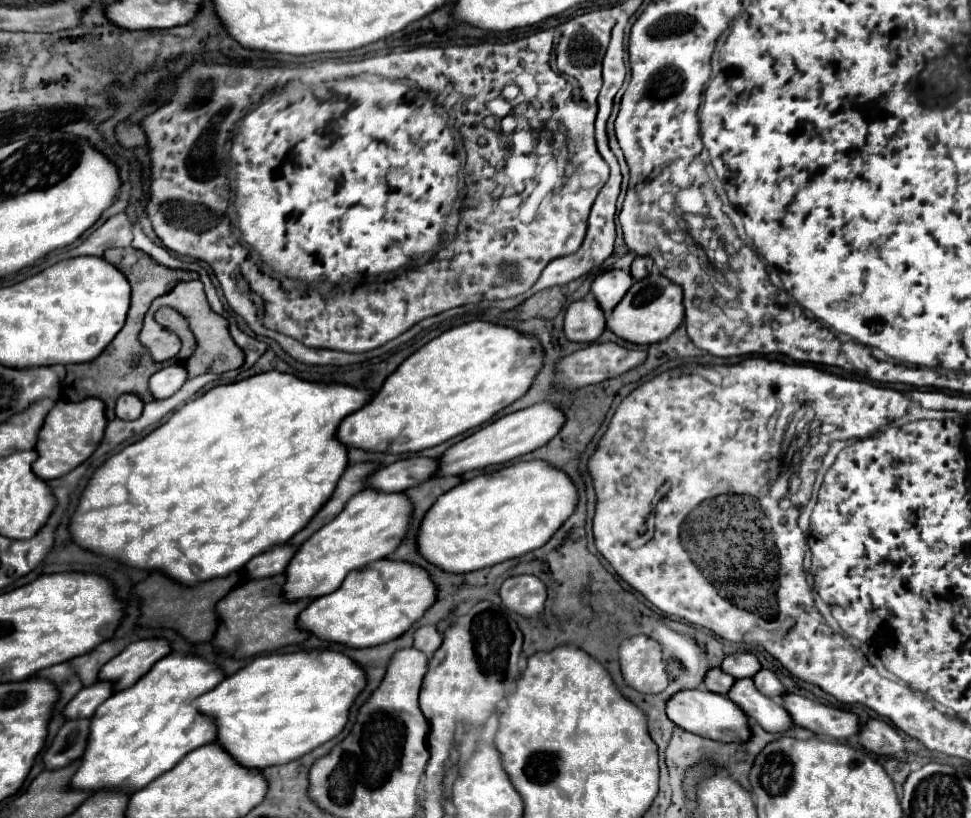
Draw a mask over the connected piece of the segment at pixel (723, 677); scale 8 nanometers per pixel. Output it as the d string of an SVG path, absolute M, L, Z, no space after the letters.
M712 668L708 670L706 678L704 678L704 684L710 692L716 692L716 694L728 694L730 688L734 686L734 678L730 678L730 674L724 674L720 668Z

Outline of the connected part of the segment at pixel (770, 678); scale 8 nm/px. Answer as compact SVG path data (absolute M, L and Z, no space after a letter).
M760 670L754 678L754 684L758 684L756 688L762 692L762 694L766 694L768 698L774 698L774 700L782 700L788 692L786 692L786 688L784 688L784 684L778 680L778 676L774 674L774 672L770 672L770 670Z

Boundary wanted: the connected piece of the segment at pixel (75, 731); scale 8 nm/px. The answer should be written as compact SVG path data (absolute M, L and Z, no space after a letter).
M90 718L84 720L68 720L58 736L54 738L52 746L44 754L46 770L56 770L68 766L72 760L80 758L86 750L90 736Z

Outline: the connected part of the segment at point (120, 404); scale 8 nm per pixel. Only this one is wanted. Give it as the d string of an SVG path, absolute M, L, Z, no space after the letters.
M122 394L116 402L116 416L122 420L136 420L144 410L144 402L136 394Z

